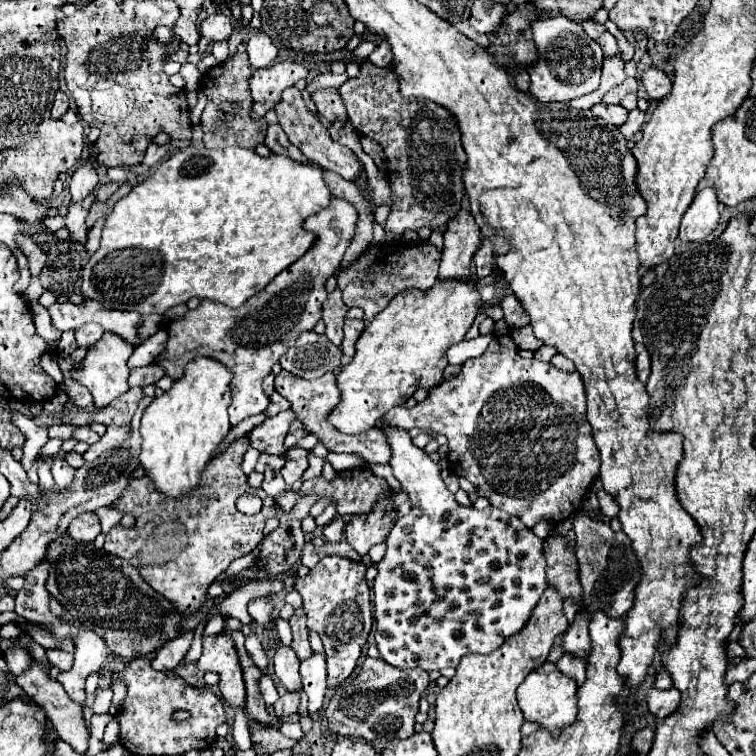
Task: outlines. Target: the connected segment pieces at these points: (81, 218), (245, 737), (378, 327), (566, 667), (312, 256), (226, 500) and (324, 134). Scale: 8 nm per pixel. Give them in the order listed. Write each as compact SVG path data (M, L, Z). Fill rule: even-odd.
M87 197L79 203L73 203L69 205L69 211L65 217L51 217L45 220L44 226L47 233L53 233L57 231L59 227L67 227L69 229L69 241L73 243L85 243L87 241L87 223L85 223L85 217L89 213L89 207L91 203L95 201L95 197Z
M243 709L235 711L235 723L233 723L233 729L231 729L231 737L233 737L233 743L235 743L237 749L241 749L241 751L251 749L251 733L249 733Z
M435 283L431 291L403 291L397 295L363 331L357 341L357 353L337 375L341 391L339 405L327 415L327 421L345 435L359 435L379 425L391 407L403 405L419 387L431 389L443 383L443 369L447 367L447 349L463 341L467 329L479 313L479 289L475 283Z
M563 655L559 661L557 661L557 667L565 673L571 673L575 675L575 681L581 685L583 679L585 679L585 659L583 657L575 657L575 655Z
M333 197L331 207L305 219L305 229L317 235L315 247L297 259L283 275L277 275L263 291L253 295L239 311L231 311L221 303L203 299L201 305L193 311L187 311L183 317L167 323L167 343L163 351L153 361L159 365L165 375L179 379L183 367L191 357L211 357L235 373L231 381L233 403L229 407L231 427L241 423L249 415L263 413L269 397L261 389L261 381L271 373L271 367L287 353L287 349L297 341L303 331L311 331L321 319L321 305L327 297L325 281L339 269L345 249L349 247L355 231L355 209L349 203Z
M243 437L229 445L223 455L211 459L193 495L183 495L179 499L167 497L153 489L155 485L149 477L139 477L131 479L127 491L123 491L123 495L113 503L123 513L131 513L135 525L129 529L113 527L107 533L105 551L127 559L135 569L139 569L141 577L159 595L169 599L185 619L203 607L209 585L227 571L231 561L251 553L261 543L267 519L276 515L275 501L267 497L261 487L249 487L247 477L239 469L247 449L249 443L247 437ZM245 493L257 495L263 501L257 515L237 511L235 501Z
M289 87L281 93L281 101L275 105L275 113L277 113L277 119L279 119L279 125L283 127L283 131L287 133L289 141L315 165L327 169L327 171L333 171L333 173L339 173L341 177L345 177L347 181L353 181L353 177L359 173L359 167L363 167L363 163L355 157L355 153L349 149L349 147L343 147L339 145L337 141L331 139L329 131L321 125L321 121L307 109L305 101L303 101L303 95L297 87Z

